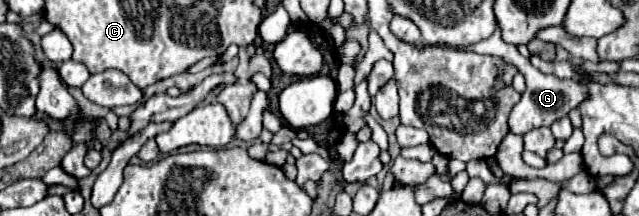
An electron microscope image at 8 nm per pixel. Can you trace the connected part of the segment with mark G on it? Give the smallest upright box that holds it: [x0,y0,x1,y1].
[465,25,587,135]

